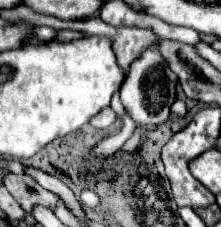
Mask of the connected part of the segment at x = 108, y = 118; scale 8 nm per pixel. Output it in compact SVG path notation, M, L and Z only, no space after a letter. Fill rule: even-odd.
M103 108L103 112L99 112L99 116L93 116L93 120L91 120L91 126L105 130L105 128L109 128L109 126L111 126L115 120L117 120L115 112L113 112L111 108Z

